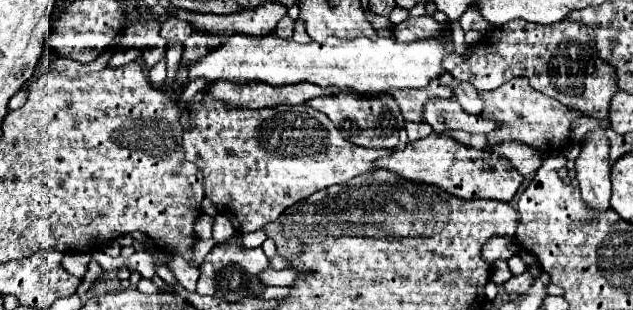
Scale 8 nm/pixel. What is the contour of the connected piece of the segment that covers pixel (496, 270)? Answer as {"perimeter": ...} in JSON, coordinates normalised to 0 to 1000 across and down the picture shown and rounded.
{"perimeter":[[[795,835],[782,842],[782,848],[779,848],[779,881],[776,881],[776,900],[779,900],[785,919],[791,919],[791,913],[798,913],[804,894],[810,894],[810,881],[807,881],[807,868],[804,868],[801,842],[795,842]]]}

